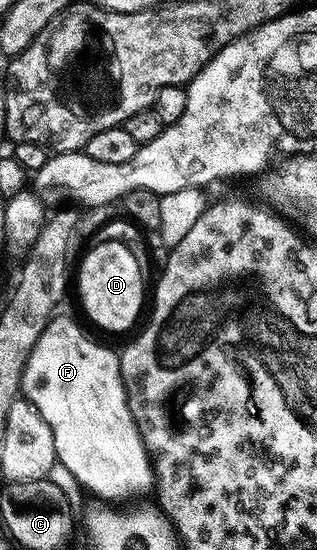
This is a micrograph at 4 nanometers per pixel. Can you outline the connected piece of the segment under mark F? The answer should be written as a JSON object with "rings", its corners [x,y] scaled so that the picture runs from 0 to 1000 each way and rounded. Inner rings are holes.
{"rings":[[[186,575],[155,582],[82,658],[63,695],[73,725],[91,727],[132,753],[145,775],[158,775],[186,849],[202,849],[246,878],[334,905],[397,902],[432,889],[470,893],[486,880],[486,845],[404,744],[375,645],[287,618],[233,584]]]}

